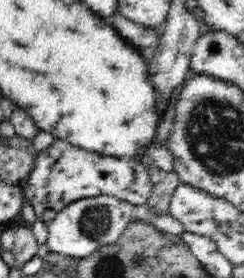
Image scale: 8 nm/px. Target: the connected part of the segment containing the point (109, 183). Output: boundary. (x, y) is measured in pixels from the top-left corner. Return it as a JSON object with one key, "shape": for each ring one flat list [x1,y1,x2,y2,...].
{"shape":[[62,139,39,151,34,168,27,178,28,186,23,190,25,200,34,207,38,220,46,224,52,221,64,208,82,198,100,195,116,197,132,206,147,206,156,186,148,177,149,172,135,158,116,158,91,153]]}

